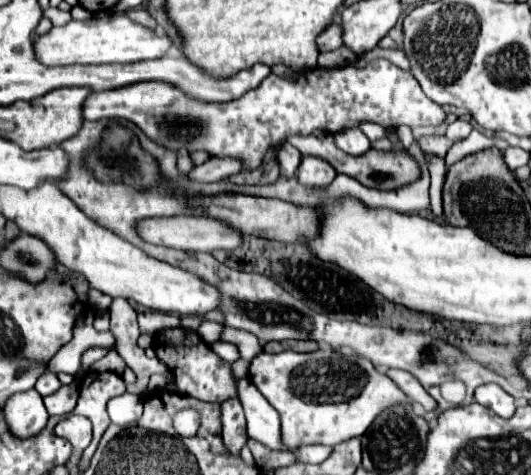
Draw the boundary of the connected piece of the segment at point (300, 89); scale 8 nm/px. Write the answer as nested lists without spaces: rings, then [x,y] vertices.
[[[378,58],[362,70],[354,66],[334,68],[330,72],[310,70],[306,74],[298,74],[294,80],[270,74],[256,90],[222,104],[198,102],[172,84],[136,82],[132,86],[122,86],[120,90],[88,94],[88,102],[84,102],[84,118],[130,120],[144,130],[148,138],[170,150],[178,150],[178,136],[182,134],[186,150],[206,150],[210,156],[240,158],[246,170],[254,170],[262,164],[266,150],[282,144],[290,134],[310,134],[314,130],[336,134],[340,130],[354,128],[360,122],[376,122],[384,128],[396,128],[402,124],[410,128],[434,126],[440,124],[446,114],[422,92],[410,72]]]

